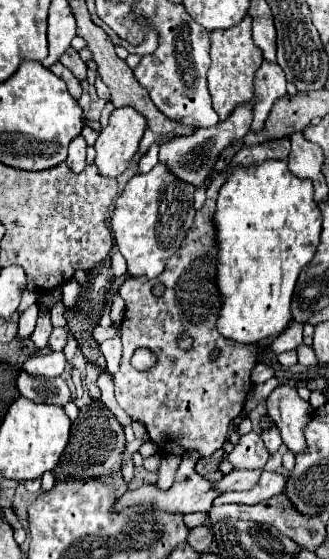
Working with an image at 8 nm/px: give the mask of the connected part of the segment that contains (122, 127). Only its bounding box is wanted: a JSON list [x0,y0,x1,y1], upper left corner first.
[94,109,146,177]

